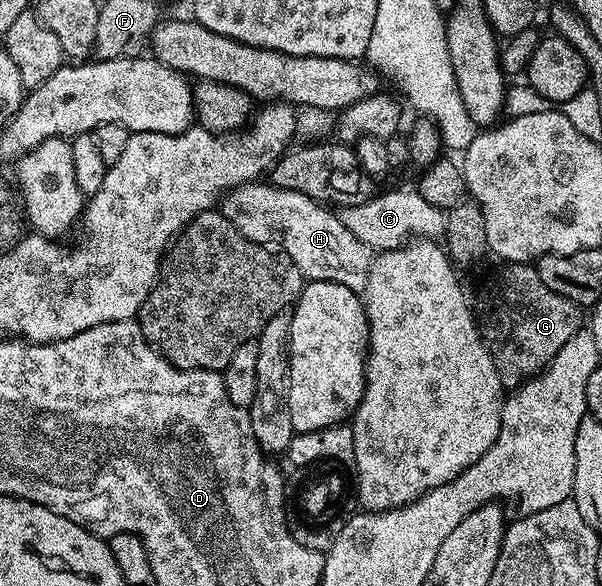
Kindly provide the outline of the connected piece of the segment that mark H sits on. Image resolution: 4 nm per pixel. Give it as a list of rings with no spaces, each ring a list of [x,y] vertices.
[[[253,181],[244,183],[235,191],[229,191],[223,196],[218,210],[227,217],[230,225],[234,225],[234,229],[238,229],[238,233],[242,233],[242,237],[255,243],[275,245],[279,248],[290,261],[294,261],[294,265],[298,265],[305,280],[334,281],[338,285],[346,285],[357,293],[363,292],[364,286],[368,284],[368,271],[372,268],[374,258],[372,248],[362,245],[362,241],[358,241],[358,237],[354,237],[354,233],[350,233],[350,229],[342,225],[340,216],[335,210],[317,203],[315,199],[290,188],[273,186],[268,181]]]

